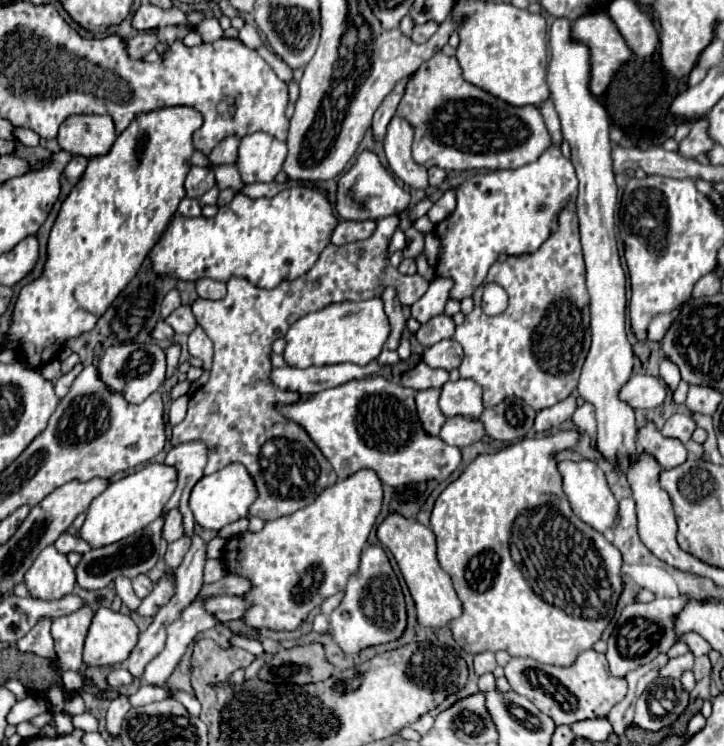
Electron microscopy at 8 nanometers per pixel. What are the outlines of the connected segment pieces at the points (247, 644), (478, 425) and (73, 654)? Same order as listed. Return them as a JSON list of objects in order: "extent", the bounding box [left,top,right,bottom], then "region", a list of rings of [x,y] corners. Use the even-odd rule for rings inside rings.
[{"extent":[230,634,264,655],"region":[[[235,634],[230,639],[230,643],[232,643],[232,646],[243,648],[252,653],[253,655],[259,655],[264,653],[264,648],[258,640],[247,639]]]},{"extent":[440,415,486,447],"region":[[[456,415],[448,419],[440,431],[440,437],[448,445],[466,447],[472,443],[478,443],[486,435],[484,423],[480,419],[464,419],[462,415]]]},{"extent":[52,603,94,675],"region":[[[84,603],[80,611],[72,615],[62,615],[60,619],[52,619],[52,637],[58,655],[56,669],[62,675],[64,671],[80,669],[82,667],[82,645],[86,639],[86,631],[90,627],[94,611],[90,605]]]}]

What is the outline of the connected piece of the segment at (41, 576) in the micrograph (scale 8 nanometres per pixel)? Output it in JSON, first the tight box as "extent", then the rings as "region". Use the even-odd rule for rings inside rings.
{"extent":[24,545,76,599],"region":[[[48,545],[28,569],[24,583],[30,595],[36,599],[60,599],[72,593],[76,573],[66,555],[56,551],[54,545]]]}

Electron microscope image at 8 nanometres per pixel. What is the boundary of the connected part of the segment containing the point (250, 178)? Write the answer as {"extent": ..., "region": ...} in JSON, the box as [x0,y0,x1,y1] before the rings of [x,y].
{"extent":[236,131,286,183],"region":[[[258,131],[242,137],[236,167],[244,183],[272,183],[282,171],[286,155],[286,143]]]}

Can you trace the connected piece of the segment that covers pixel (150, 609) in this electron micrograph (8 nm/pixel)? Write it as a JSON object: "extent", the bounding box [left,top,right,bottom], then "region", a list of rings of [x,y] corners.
{"extent":[138,575,174,615],"region":[[[164,575],[152,589],[152,593],[142,599],[142,605],[138,607],[138,615],[156,615],[156,611],[160,607],[164,607],[168,603],[168,599],[172,599],[174,595],[174,583],[170,581],[168,575]]]}

